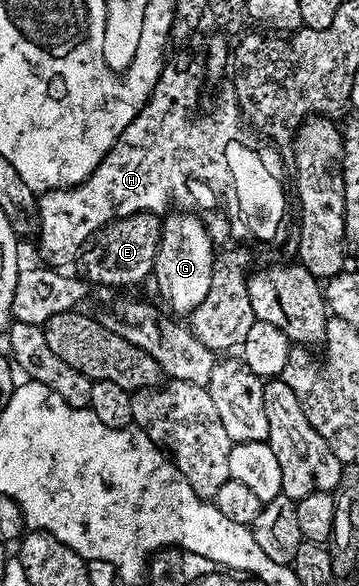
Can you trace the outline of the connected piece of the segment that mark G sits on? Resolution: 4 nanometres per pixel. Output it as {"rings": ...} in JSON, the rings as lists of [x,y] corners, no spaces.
{"rings":[[[166,214],[161,225],[161,244],[153,266],[152,278],[157,279],[157,291],[162,299],[160,302],[174,316],[185,317],[199,306],[203,297],[207,297],[207,289],[211,287],[215,262],[212,243],[214,240],[211,238],[210,228],[206,225],[204,227],[197,220],[196,214],[173,214]]]}

